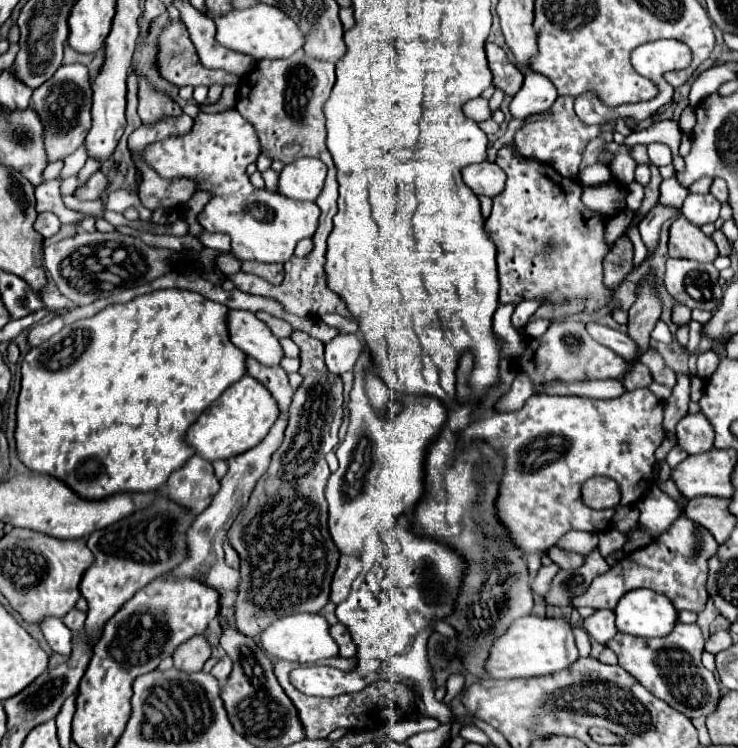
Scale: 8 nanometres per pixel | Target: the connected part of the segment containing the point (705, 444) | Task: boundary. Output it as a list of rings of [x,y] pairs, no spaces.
[[[688,413],[676,425],[676,439],[678,439],[678,445],[688,455],[698,455],[712,449],[714,431],[710,421],[702,413],[694,413],[694,415]]]

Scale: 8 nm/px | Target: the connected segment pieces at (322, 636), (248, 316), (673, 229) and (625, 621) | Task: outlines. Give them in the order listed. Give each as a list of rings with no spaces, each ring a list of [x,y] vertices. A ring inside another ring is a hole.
[[[294,613],[294,615],[280,617],[262,633],[260,643],[268,655],[276,659],[296,661],[296,663],[316,663],[320,659],[338,655],[338,645],[330,637],[330,625],[326,617],[322,617],[320,613]]]
[[[230,311],[228,329],[232,343],[266,367],[280,365],[284,351],[274,333],[250,311]]]
[[[678,217],[670,225],[670,241],[668,241],[670,257],[692,259],[698,263],[712,263],[718,257],[718,249],[712,237],[704,235],[700,227],[692,225],[686,217]]]
[[[650,589],[626,593],[616,609],[616,629],[634,637],[664,637],[676,623],[676,609],[666,597]]]

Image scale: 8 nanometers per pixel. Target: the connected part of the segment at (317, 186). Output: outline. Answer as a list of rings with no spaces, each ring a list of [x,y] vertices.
[[[302,157],[280,171],[278,193],[290,199],[316,201],[326,179],[326,165],[320,159]]]

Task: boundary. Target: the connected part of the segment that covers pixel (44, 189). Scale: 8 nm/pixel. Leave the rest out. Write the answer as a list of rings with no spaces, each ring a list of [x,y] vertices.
[[[52,179],[52,181],[46,181],[42,183],[38,189],[36,189],[36,211],[38,213],[44,213],[44,211],[50,211],[50,213],[56,213],[60,217],[62,223],[72,223],[72,221],[78,221],[86,217],[93,217],[88,213],[72,211],[64,205],[62,201],[62,195],[60,195],[60,183],[62,179]]]

